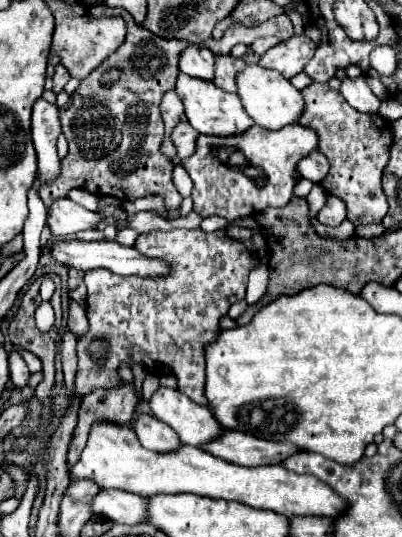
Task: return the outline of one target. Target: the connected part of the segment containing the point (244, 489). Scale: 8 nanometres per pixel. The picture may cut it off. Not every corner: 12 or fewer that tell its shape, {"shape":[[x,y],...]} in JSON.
{"shape":[[99,420],[71,482],[197,494],[283,516],[341,514],[321,480],[195,446],[143,448]]}

